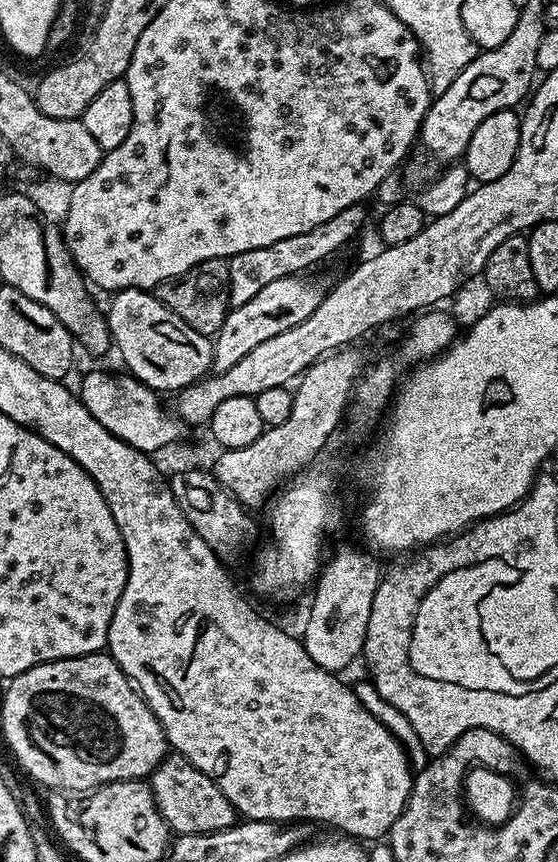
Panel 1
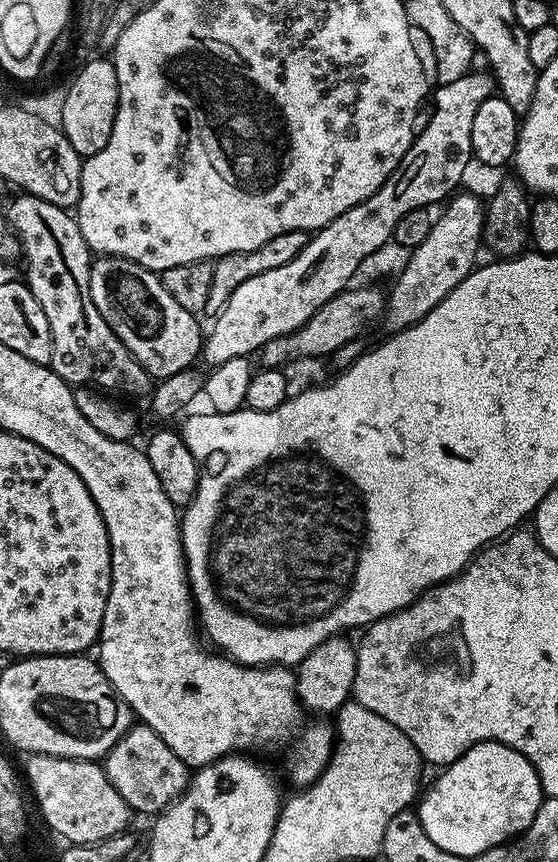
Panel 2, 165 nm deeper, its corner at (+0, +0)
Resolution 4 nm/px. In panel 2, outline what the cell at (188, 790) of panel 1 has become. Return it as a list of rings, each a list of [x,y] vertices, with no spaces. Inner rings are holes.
[[[136,722],[128,729],[128,733],[117,742],[103,757],[104,773],[108,780],[122,794],[122,798],[128,803],[133,813],[152,812],[159,814],[165,808],[169,808],[183,792],[188,790],[190,783],[190,765],[162,738],[144,724]]]

